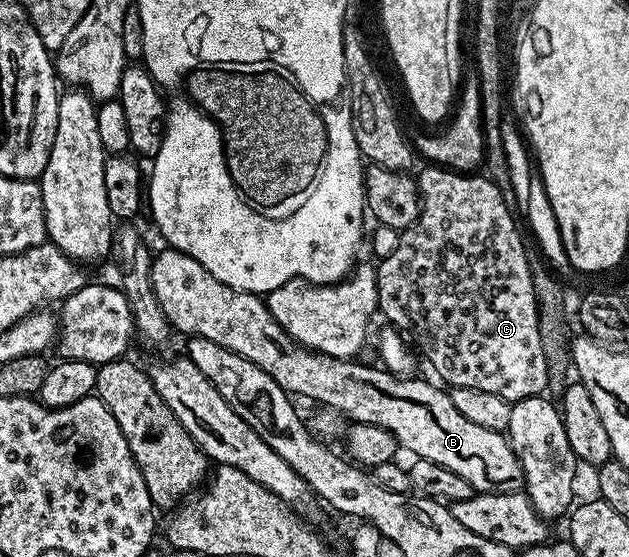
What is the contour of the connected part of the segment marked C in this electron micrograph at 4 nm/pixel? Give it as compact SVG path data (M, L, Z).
M445 167L419 168L416 173L418 193L422 197L422 210L416 223L408 229L401 230L398 246L390 255L377 262L378 271L378 313L386 316L391 326L407 334L414 333L413 344L426 352L430 365L447 381L447 386L476 387L476 391L492 391L492 395L500 395L511 403L522 401L525 397L537 397L545 394L546 380L550 377L551 366L546 360L546 348L542 345L542 332L538 326L538 300L532 283L532 271L528 248L522 242L522 233L514 222L515 214L506 206L500 191L490 178L485 175L471 175L466 171L455 171Z

